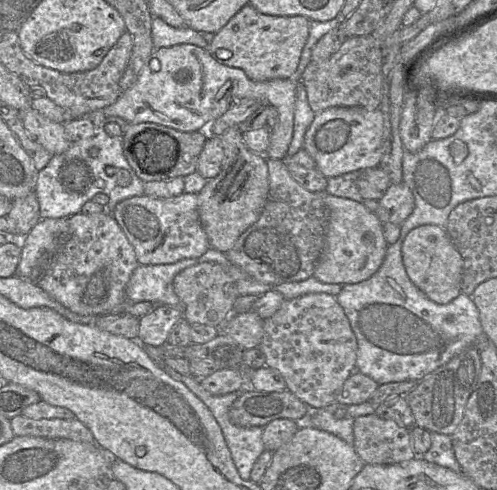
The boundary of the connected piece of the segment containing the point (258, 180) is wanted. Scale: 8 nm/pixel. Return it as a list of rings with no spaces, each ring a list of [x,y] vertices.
[[[235,126],[219,136],[225,154],[221,171],[198,193],[200,219],[210,247],[222,253],[228,252],[237,239],[258,221],[269,193],[267,158],[251,151],[242,135],[240,128]]]

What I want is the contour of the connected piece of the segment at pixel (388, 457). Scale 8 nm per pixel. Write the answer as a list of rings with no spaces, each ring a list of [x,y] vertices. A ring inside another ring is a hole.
[[[375,413],[359,416],[353,424],[353,446],[365,464],[391,465],[416,456],[410,429]]]

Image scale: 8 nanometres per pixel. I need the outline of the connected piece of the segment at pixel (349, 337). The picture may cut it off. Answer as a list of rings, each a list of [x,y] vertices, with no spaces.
[[[325,293],[286,299],[271,317],[264,320],[263,337],[258,348],[265,356],[265,366],[280,372],[286,389],[304,402],[310,411],[334,403],[344,382],[356,371],[356,336],[336,297]]]

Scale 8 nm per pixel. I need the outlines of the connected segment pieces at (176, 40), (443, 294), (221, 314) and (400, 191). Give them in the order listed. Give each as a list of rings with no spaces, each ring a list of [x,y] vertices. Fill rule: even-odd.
[[[153,18],[151,35],[155,49],[166,48],[179,44],[192,44],[207,49],[208,42],[203,34],[188,27],[175,28],[169,26],[160,18]]]
[[[429,224],[412,229],[405,237],[401,251],[407,275],[430,300],[447,304],[462,293],[463,258],[445,228]]]
[[[203,262],[179,272],[173,280],[173,289],[179,297],[183,318],[190,324],[221,326],[232,314],[239,295],[234,279],[218,264]]]
[[[404,182],[391,184],[378,203],[375,214],[382,224],[401,225],[415,207],[414,195]]]

